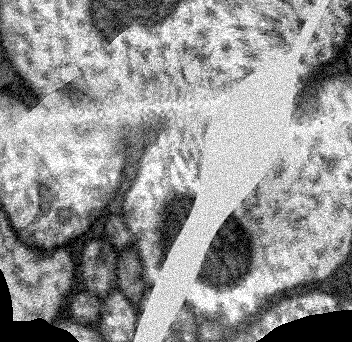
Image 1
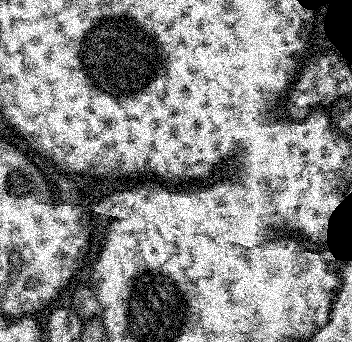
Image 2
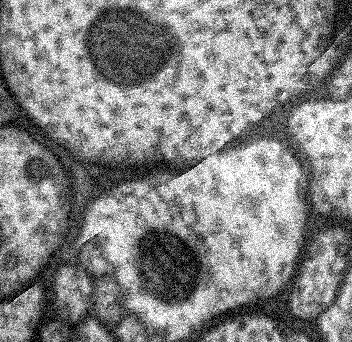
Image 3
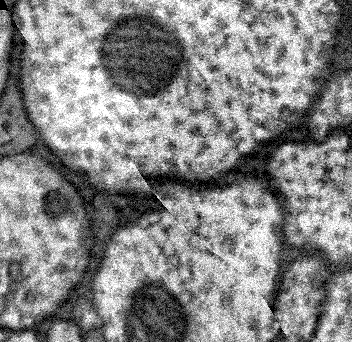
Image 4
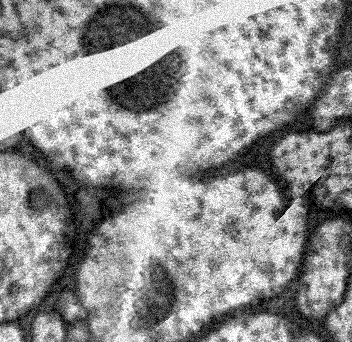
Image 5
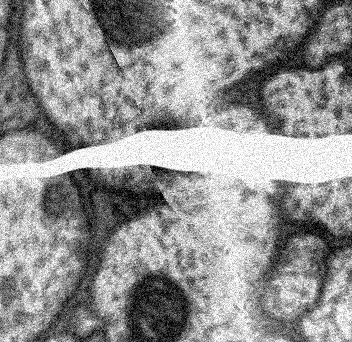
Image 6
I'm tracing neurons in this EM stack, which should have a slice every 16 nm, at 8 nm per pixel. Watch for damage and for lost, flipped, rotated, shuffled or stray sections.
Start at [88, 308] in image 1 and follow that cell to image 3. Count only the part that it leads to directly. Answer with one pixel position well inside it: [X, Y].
[54, 337]

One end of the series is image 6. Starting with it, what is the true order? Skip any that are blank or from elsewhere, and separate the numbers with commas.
6, 5, 4, 3, 2, 1

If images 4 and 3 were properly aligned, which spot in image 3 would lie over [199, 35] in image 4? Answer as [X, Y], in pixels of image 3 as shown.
[195, 23]

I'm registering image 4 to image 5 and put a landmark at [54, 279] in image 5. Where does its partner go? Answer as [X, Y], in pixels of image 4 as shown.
[70, 287]

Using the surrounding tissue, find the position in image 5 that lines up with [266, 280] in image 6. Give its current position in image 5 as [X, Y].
[298, 277]

